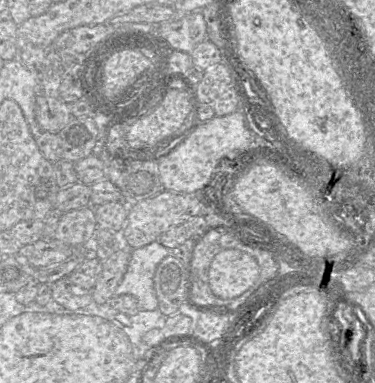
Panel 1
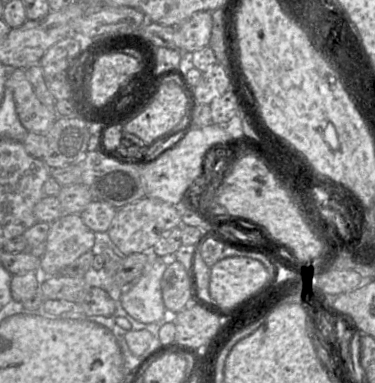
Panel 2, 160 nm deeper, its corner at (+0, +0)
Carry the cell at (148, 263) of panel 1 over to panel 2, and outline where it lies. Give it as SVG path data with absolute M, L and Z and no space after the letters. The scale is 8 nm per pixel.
M175 254L152 256L142 275L120 294L125 311L142 323L155 323L164 318L161 279L168 265L176 260Z

